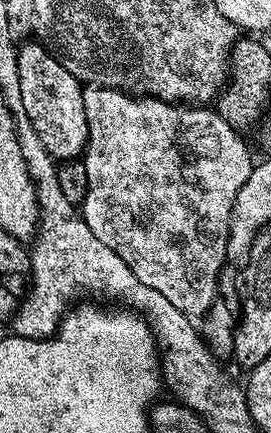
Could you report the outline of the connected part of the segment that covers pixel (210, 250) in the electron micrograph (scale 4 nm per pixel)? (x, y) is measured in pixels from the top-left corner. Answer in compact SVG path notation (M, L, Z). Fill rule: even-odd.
M90 85L83 88L83 100L85 117L89 121L87 150L81 156L85 173L89 177L89 189L81 204L83 220L87 222L89 229L93 229L93 233L100 241L105 241L105 245L109 245L109 249L113 249L113 253L117 253L117 257L121 257L121 261L125 261L125 265L129 265L129 269L133 269L133 273L137 273L137 277L145 281L145 285L149 285L149 289L157 289L157 293L163 294L174 307L181 309L181 313L192 317L206 316L211 306L217 302L218 295L215 294L219 291L219 274L223 271L223 262L229 259L228 247L234 201L242 185L248 180L253 166L251 151L243 140L246 138L230 128L215 109L208 109L203 105L166 103L164 99L136 97L125 91Z

